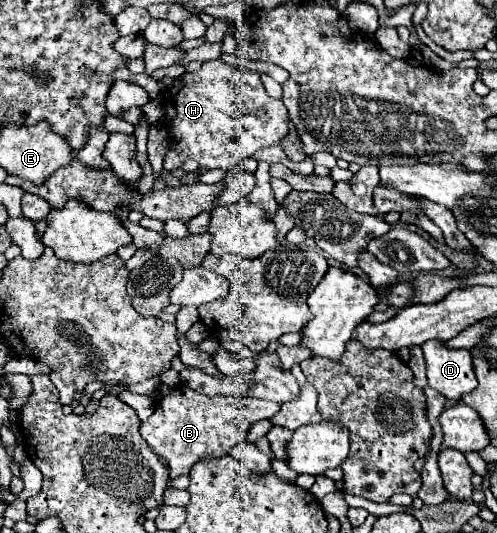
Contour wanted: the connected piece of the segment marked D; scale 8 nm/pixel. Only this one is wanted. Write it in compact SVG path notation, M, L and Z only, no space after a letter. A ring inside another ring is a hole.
M427 341L421 345L429 387L445 395L447 401L459 403L465 393L471 393L477 387L473 357L467 349L447 349L441 341Z

